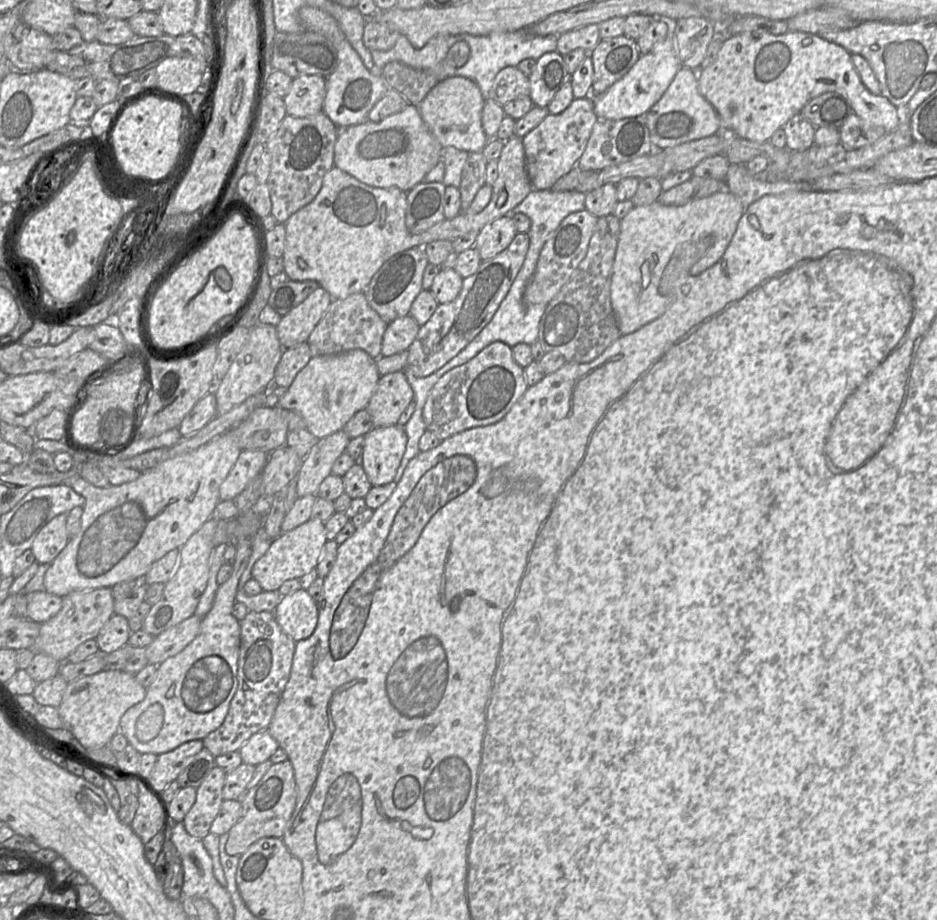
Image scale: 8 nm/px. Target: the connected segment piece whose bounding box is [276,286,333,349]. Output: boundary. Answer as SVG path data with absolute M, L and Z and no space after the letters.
M322 287L314 290L302 303L293 308L276 325L277 336L284 349L307 342L333 299Z

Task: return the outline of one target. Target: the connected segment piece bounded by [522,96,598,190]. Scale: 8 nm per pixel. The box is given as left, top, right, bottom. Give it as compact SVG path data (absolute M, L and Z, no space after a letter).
M592 97L574 98L564 111L558 114L547 115L538 126L522 137L526 171L534 190L550 190L562 176L576 167L578 160L585 151L593 126L597 121L598 118L594 112Z

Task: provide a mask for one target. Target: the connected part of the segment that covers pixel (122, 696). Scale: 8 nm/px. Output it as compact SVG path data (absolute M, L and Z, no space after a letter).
M104 669L94 675L69 682L58 707L63 727L68 729L85 749L109 745L119 731L123 714L146 696L146 688L123 670Z

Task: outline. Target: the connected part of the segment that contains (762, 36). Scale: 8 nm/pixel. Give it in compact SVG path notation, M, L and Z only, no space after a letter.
M789 30L786 34L782 35L773 35L770 33L740 33L737 35L727 35L726 40L723 42L718 52L715 62L701 70L696 69L694 71L698 73L699 92L713 106L719 115L722 131L728 131L731 135L748 141L758 143L769 141L772 135L777 130L781 129L793 116L800 114L802 108L810 100L826 92L837 92L845 96L850 102L853 114L871 126L880 126L884 128L887 133L894 131L899 126L897 108L886 97L882 95L874 95L864 86L852 63L851 53L835 43L822 39L817 34Z

